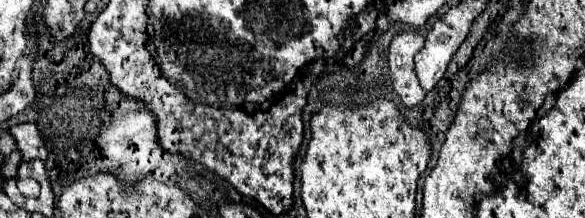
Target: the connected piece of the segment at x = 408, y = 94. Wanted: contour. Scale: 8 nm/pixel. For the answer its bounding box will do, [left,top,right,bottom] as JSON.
[390,32,426,106]

